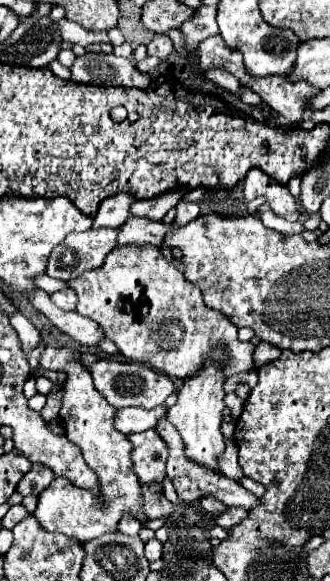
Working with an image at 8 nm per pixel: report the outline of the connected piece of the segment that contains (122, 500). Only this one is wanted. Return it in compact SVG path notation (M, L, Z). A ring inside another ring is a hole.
M68 346L46 348L40 356L40 366L66 374L58 418L64 426L66 438L82 450L88 468L92 468L98 476L98 492L92 488L76 488L64 480L64 476L56 476L52 484L38 496L34 516L40 526L50 532L64 532L66 536L84 544L86 540L94 540L106 532L118 532L118 522L124 516L134 516L136 520L146 522L148 518L144 516L142 508L142 486L132 468L132 442L114 428L116 408L112 408L94 388L88 366L80 362L80 352Z

